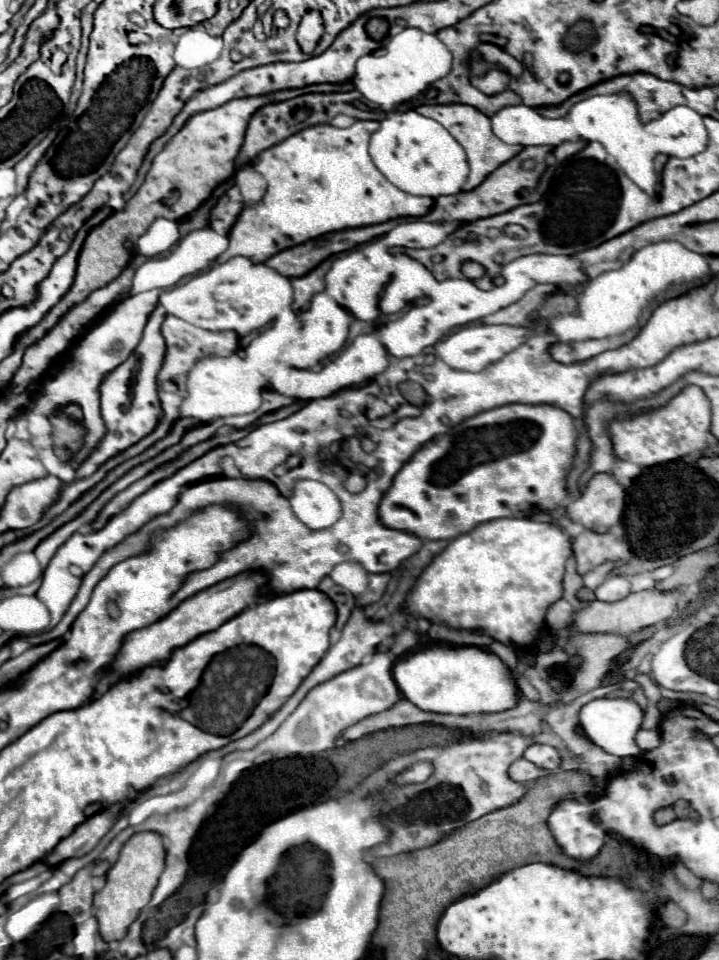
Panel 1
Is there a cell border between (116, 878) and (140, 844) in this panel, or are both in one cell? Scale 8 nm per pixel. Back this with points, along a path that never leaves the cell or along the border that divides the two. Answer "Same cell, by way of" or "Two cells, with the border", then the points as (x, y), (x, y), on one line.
Same cell, by way of (133, 864)

